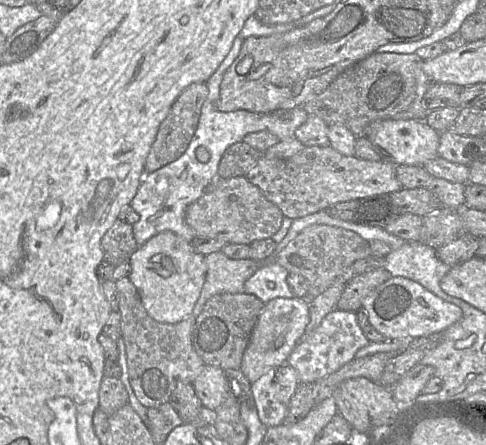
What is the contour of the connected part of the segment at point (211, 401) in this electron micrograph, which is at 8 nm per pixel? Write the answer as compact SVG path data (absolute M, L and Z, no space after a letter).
M204 365L193 382L194 390L202 406L217 410L229 395L224 370L212 365Z

